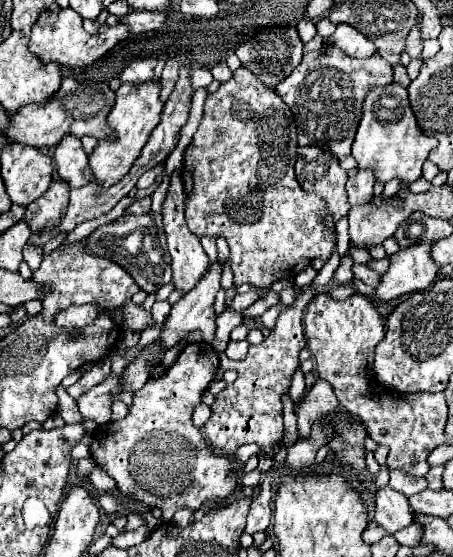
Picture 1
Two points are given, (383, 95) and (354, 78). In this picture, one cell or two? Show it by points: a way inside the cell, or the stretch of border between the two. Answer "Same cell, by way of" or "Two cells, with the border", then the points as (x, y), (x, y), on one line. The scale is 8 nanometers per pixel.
Two cells, with the border (357, 168), (357, 162), (352, 156), (351, 147), (361, 120), (364, 98), (368, 92), (372, 91), (372, 88), (385, 86), (393, 81)

